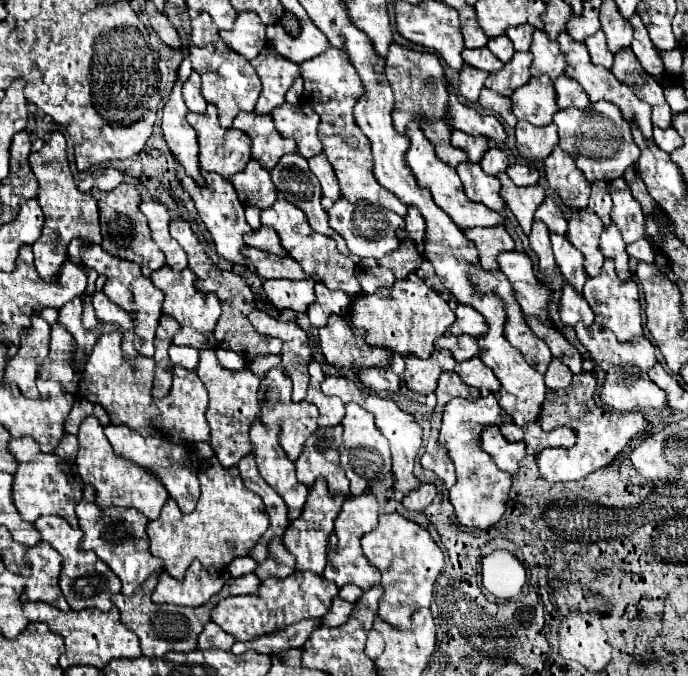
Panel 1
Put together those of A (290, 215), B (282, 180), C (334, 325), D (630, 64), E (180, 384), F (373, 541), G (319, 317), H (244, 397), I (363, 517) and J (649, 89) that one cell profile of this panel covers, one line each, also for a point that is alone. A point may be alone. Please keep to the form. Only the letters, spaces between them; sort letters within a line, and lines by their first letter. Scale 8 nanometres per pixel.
A
B
C
D J
E
F
G
H
I

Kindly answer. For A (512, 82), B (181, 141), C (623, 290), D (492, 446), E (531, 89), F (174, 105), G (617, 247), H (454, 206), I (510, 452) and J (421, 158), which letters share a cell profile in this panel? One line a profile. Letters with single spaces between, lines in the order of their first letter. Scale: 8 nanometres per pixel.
A
B F
C
D I
E
G
H J

